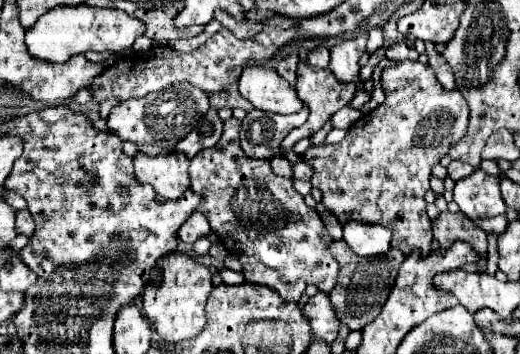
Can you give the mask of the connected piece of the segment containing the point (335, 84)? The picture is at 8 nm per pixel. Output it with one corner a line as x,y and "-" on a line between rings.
304,60
304,62
298,64
296,76
298,76
298,78
296,78
296,92
298,92
298,96
304,100
304,104
308,106
310,116
308,116
306,124
302,124
300,128
294,128
294,130
284,138
281,143
281,148
284,150
292,150
296,142
302,140
302,138
312,136
314,132
318,132
318,130
322,128
322,124
324,124
332,114
336,114
340,108
344,108
344,106
348,106
348,104
352,102
352,98
354,98
354,94
356,94
356,90
358,90
358,86
356,86
354,82
344,84
344,82
336,80
336,76
332,74
330,68
314,68
314,66
308,64
308,60

